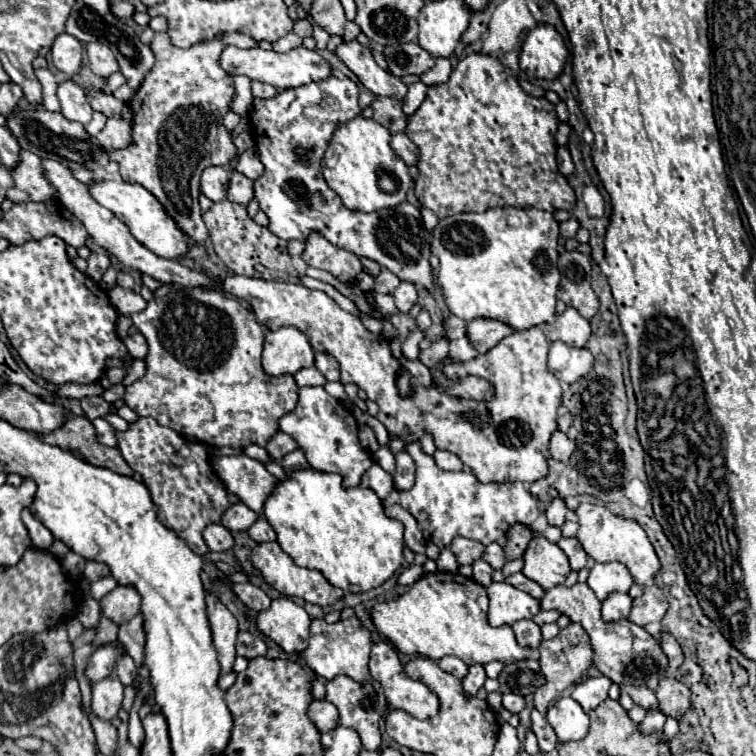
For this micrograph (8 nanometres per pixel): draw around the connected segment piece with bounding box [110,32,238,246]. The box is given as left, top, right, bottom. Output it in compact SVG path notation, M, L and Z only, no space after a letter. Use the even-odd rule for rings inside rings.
M156 32L150 48L156 56L156 64L150 74L144 78L142 86L136 90L130 100L130 108L134 112L132 124L132 144L124 150L114 150L110 160L120 164L120 174L130 184L144 186L150 194L158 198L166 214L176 220L178 228L188 236L188 240L196 246L208 238L208 230L202 222L202 212L198 206L200 194L200 174L208 166L226 166L230 158L236 154L236 146L232 142L230 132L222 126L222 116L228 112L228 104L234 98L236 90L228 74L218 66L220 52L226 44L238 44L238 32L222 34L222 40L202 40L202 44L194 44L190 48L176 48L166 32Z

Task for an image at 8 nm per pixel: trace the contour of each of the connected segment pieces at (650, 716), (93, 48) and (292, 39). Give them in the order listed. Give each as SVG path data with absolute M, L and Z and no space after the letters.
M657 707L656 710L649 712L644 720L639 723L639 729L642 734L649 735L656 731L661 731L665 724L667 717L660 714L660 710Z
M90 42L86 46L86 56L90 62L90 70L98 76L110 76L114 72L118 72L118 62L114 58L114 54L110 52L110 48L102 42Z
M288 32L286 36L278 38L272 46L274 46L276 52L288 52L288 50L292 50L292 48L298 48L300 44L302 44L302 38L300 38L298 34L294 34L294 32Z

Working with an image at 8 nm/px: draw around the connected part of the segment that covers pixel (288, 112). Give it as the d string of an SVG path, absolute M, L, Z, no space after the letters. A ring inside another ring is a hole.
M330 76L330 80L282 90L274 98L254 98L248 118L252 128L264 128L254 136L254 146L264 164L262 176L254 180L260 210L268 216L268 228L278 238L302 240L302 236L308 236L310 232L320 232L328 242L392 270L400 280L434 290L434 272L428 262L430 234L422 224L420 210L404 202L372 214L356 212L346 208L340 196L330 190L322 178L322 158L332 134L340 124L350 122L358 114L358 86L350 78ZM298 146L312 150L308 164L296 160L294 148Z

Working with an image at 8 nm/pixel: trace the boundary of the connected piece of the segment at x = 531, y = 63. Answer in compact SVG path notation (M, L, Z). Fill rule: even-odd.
M538 24L526 36L520 54L520 68L526 74L534 74L542 80L554 80L560 76L568 50L562 36L554 26Z

